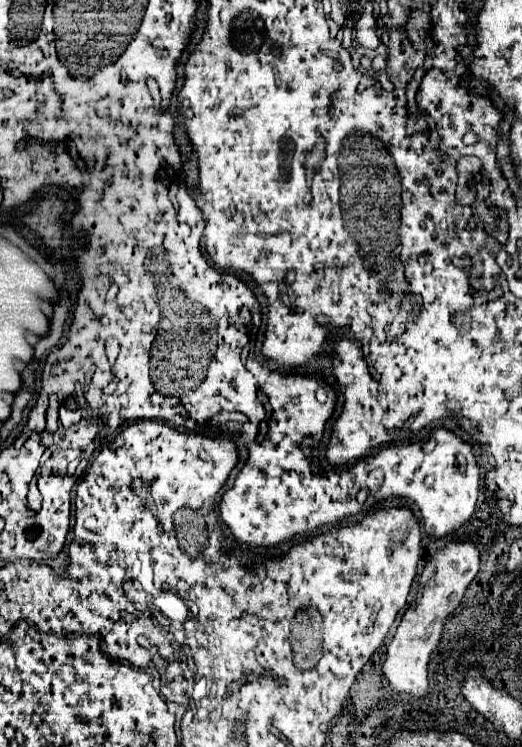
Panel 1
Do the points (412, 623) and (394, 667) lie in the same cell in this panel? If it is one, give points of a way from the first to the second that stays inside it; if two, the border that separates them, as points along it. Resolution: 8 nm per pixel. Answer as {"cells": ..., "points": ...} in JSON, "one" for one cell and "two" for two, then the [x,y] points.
{"cells":"one","points":[[406,645]]}

